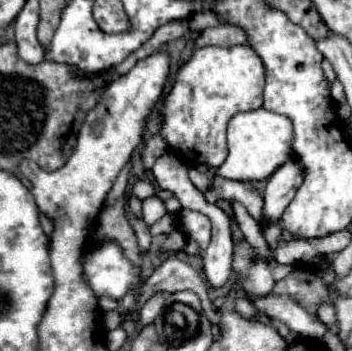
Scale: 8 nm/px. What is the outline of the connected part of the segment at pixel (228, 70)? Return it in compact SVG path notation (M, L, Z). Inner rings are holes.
M233 45L195 49L193 55L181 63L171 91L163 99L163 123L159 135L173 151L177 151L185 165L219 167L227 159L225 129L229 119L239 111L259 109L263 105L263 87L265 67L251 47Z

